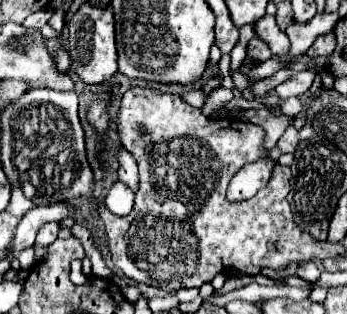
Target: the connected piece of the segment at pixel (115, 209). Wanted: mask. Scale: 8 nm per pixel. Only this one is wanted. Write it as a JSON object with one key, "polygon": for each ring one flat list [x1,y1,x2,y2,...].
{"polygon":[[116,181,106,197,106,207,114,213,114,215,128,215,132,211,132,205,134,205,134,193,122,183,122,181]]}

